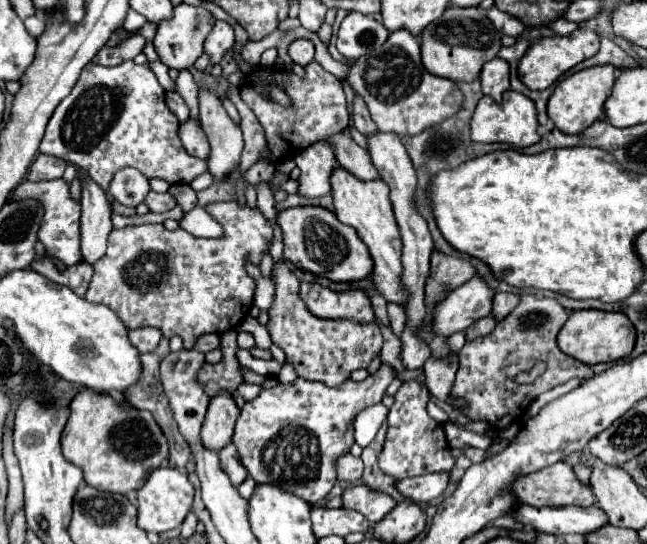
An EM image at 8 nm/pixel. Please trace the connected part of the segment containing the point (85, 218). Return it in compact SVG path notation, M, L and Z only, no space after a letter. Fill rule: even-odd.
M79 168L79 174L83 178L83 194L81 194L81 262L95 264L101 256L105 256L107 248L107 236L113 228L111 224L111 206L107 200L107 194L99 184L91 180L91 176L85 174L83 168Z

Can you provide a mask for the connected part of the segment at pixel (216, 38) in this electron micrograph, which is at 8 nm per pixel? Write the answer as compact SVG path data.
M217 20L213 32L205 40L205 54L209 56L209 62L219 64L223 60L223 56L233 48L233 44L235 44L233 26Z

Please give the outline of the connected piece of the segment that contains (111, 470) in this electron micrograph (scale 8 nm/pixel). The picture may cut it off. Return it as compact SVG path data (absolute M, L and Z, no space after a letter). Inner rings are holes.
M93 390L79 392L69 408L71 416L61 436L63 456L83 470L83 478L89 486L127 494L139 490L147 474L167 462L167 440L151 412L137 410L129 404L121 406L115 398L101 396Z

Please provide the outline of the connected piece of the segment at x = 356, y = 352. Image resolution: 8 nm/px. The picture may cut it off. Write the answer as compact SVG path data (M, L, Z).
M285 260L273 262L271 276L275 282L275 300L269 308L267 330L271 340L285 350L287 360L295 366L299 376L337 386L347 380L353 370L367 368L369 360L381 352L383 336L375 322L359 324L351 320L321 320L313 316L299 298L299 280Z

